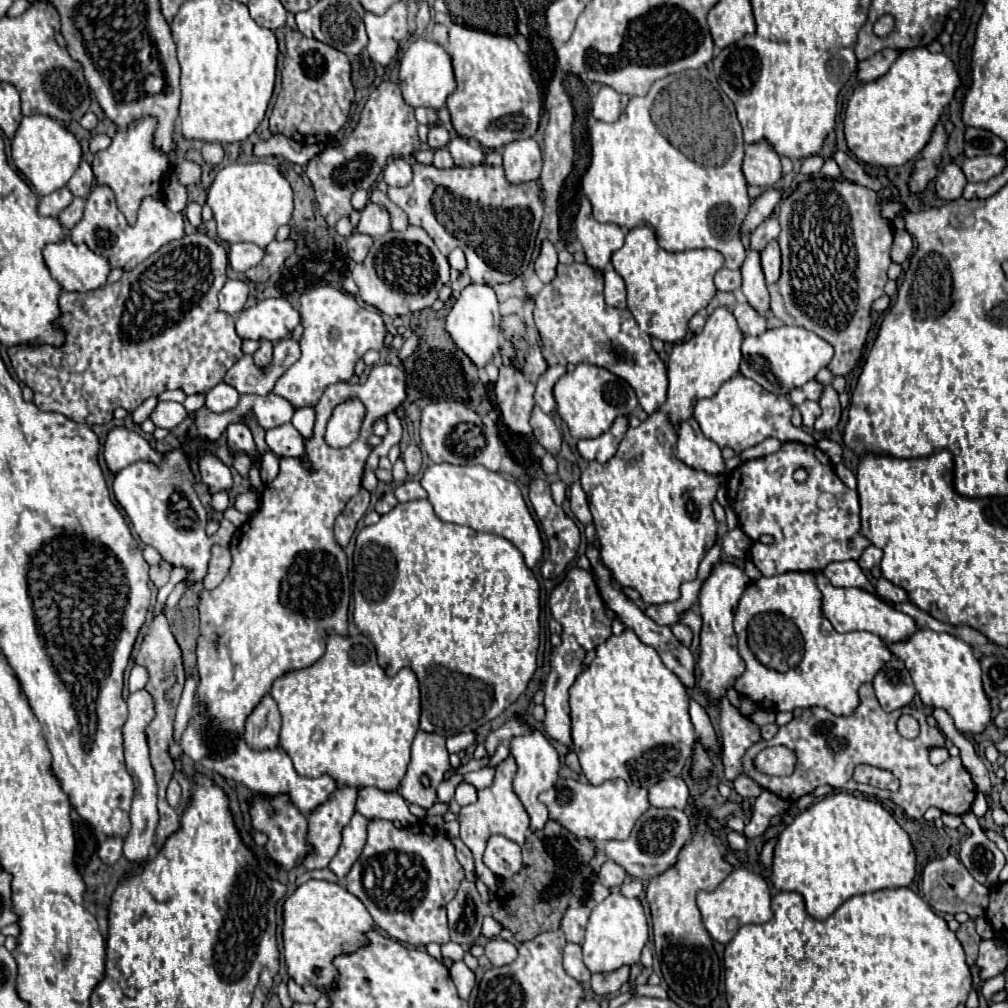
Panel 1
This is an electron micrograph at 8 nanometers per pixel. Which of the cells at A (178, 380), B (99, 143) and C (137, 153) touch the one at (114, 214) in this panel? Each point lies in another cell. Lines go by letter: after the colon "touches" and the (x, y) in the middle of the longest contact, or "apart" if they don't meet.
A: touches (153, 253)
B: apart
C: touches (119, 208)

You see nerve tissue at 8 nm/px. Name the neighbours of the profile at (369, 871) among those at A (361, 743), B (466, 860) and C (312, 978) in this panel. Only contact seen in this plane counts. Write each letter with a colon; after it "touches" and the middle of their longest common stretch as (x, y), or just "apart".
A: apart
B: touches (457, 858)
C: touches (361, 903)

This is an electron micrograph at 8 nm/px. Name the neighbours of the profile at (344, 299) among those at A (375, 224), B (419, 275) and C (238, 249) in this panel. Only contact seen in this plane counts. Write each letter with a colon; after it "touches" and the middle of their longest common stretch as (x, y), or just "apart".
A: apart
B: touches (370, 306)
C: apart

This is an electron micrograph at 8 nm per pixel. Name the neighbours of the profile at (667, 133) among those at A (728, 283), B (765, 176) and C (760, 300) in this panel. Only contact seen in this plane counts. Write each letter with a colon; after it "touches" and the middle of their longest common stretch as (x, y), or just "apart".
A: touches (731, 269)
B: touches (741, 166)
C: touches (744, 259)

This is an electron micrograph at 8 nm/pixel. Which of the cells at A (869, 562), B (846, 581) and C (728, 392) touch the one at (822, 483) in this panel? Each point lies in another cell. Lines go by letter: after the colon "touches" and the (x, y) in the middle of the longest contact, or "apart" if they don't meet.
A: touches (863, 551)
B: touches (838, 561)
C: touches (800, 442)

